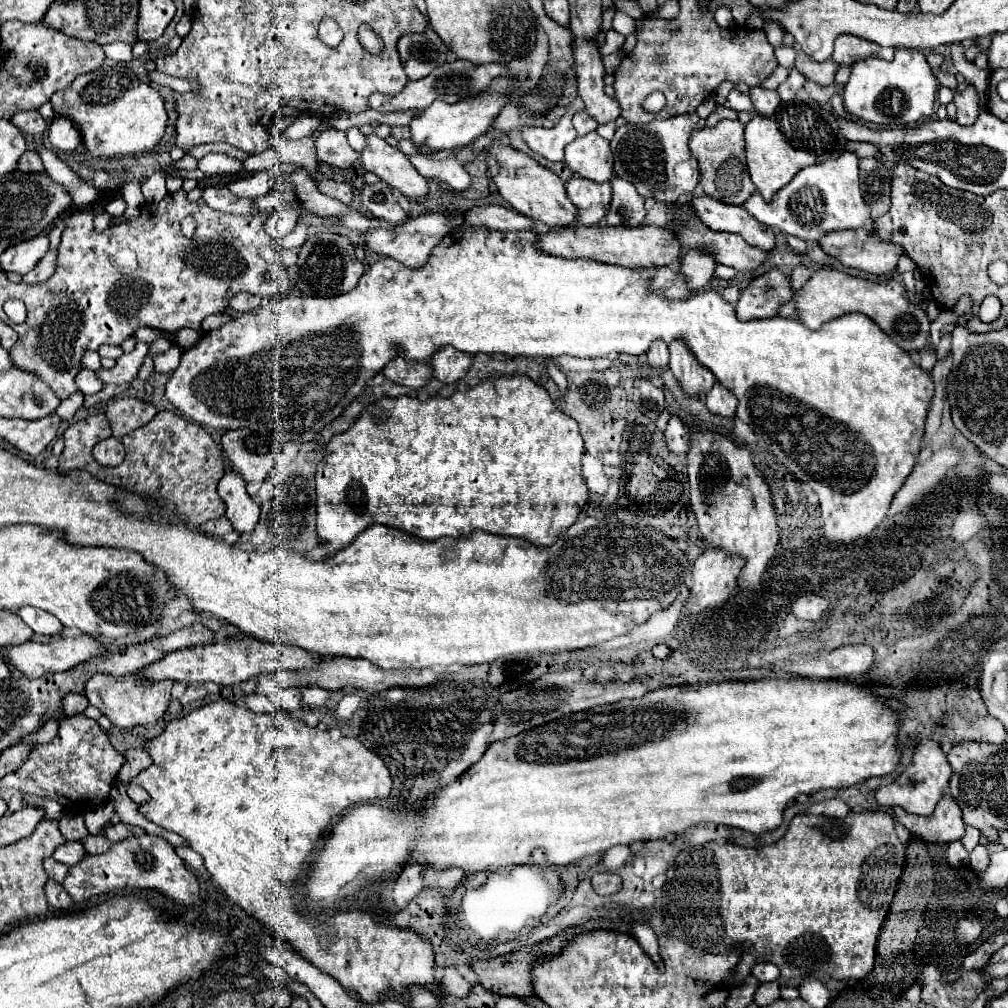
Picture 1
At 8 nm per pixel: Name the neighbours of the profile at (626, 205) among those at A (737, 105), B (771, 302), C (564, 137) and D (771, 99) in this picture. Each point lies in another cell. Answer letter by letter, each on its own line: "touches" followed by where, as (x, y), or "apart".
A: apart
B: apart
C: apart
D: apart

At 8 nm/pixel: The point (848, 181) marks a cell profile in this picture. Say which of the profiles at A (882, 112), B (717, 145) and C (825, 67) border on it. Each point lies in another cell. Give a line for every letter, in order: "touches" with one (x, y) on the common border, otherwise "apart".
A: apart
B: touches (748, 197)
C: apart

